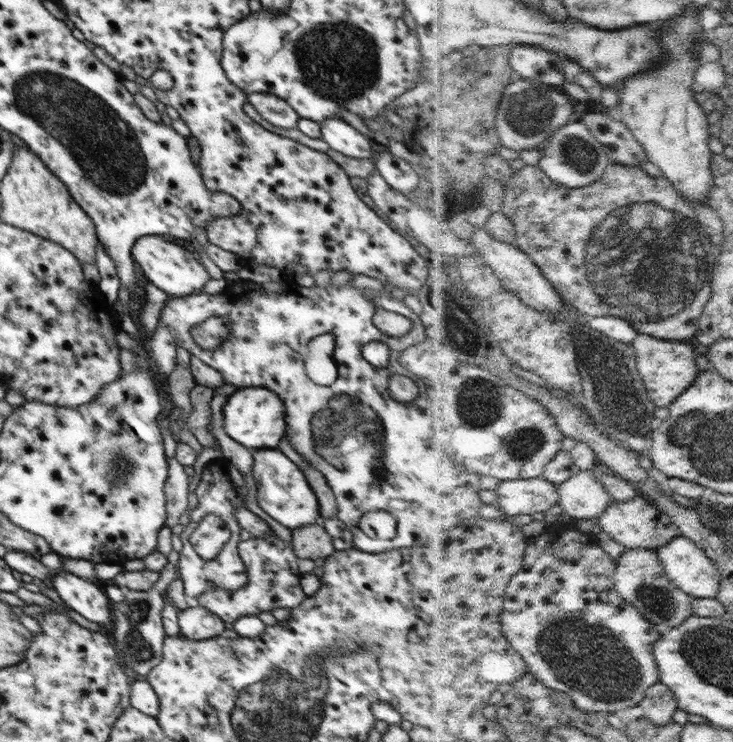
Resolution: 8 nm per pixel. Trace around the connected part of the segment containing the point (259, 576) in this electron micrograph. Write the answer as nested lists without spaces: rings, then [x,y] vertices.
[[[274,531],[265,537],[253,537],[239,542],[239,555],[247,568],[249,581],[232,593],[224,588],[211,586],[197,599],[200,605],[211,613],[217,614],[222,621],[234,623],[246,615],[271,612],[273,608],[293,609],[307,597],[301,587],[302,574],[298,571],[298,558],[292,545],[279,539]]]

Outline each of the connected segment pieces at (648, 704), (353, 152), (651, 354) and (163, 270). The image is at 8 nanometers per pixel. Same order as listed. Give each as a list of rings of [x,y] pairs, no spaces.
[[[660,681],[651,690],[648,690],[642,708],[644,716],[657,725],[666,726],[674,722],[674,714],[680,709],[679,699],[671,687]]]
[[[332,117],[320,123],[322,139],[329,149],[336,150],[344,156],[358,159],[374,158],[371,140],[354,129],[339,117]]]
[[[642,334],[635,340],[638,353],[639,371],[643,374],[649,394],[661,407],[671,407],[692,385],[702,372],[698,367],[698,353],[694,346],[684,341],[656,338],[651,334]]]
[[[141,236],[132,247],[134,260],[140,264],[142,272],[153,286],[171,296],[186,296],[200,293],[204,285],[211,280],[206,267],[193,255],[187,244],[176,244],[162,239],[161,236]]]

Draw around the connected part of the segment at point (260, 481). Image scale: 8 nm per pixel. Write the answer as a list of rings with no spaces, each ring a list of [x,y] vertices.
[[[279,448],[255,449],[252,456],[254,460],[252,475],[257,485],[257,503],[264,512],[291,530],[321,522],[319,500],[303,471],[300,472],[292,460]]]

